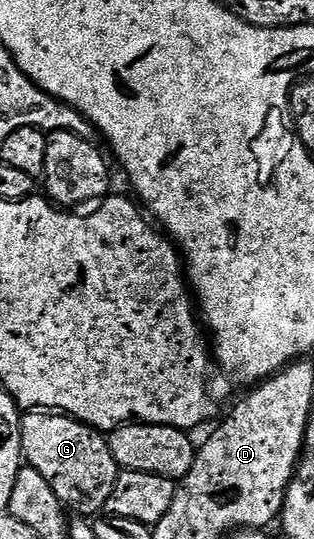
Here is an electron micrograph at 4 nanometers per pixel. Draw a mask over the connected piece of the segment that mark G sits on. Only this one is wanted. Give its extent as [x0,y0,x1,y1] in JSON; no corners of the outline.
[19,412,115,516]

